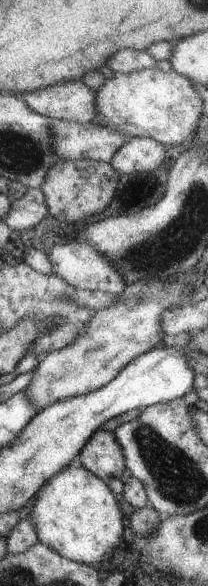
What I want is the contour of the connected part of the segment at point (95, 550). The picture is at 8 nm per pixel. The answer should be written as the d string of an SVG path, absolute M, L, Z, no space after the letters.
M68 465L57 472L39 490L29 517L30 522L36 528L40 543L47 544L54 552L58 552L60 556L74 560L74 562L98 567L104 562L112 562L114 554L120 548L125 547L125 541L122 537L124 536L124 522L119 502L120 499L115 496L102 478L92 474L84 466L76 468Z

